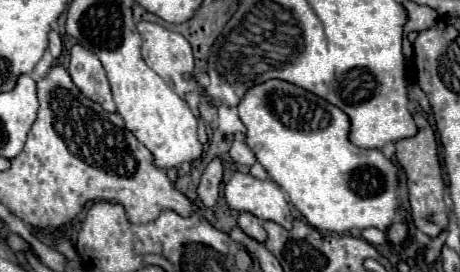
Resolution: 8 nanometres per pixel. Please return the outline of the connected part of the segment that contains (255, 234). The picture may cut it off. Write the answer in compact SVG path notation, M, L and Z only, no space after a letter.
M242 212L238 216L238 226L240 226L240 230L244 234L248 234L250 238L254 238L256 242L264 242L266 240L266 230L262 228L262 222L256 216L248 214L248 212Z

